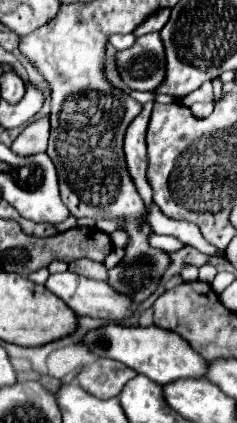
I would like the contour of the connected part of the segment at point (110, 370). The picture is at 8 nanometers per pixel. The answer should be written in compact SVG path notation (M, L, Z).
M98 358L92 364L86 364L80 374L76 376L76 382L80 388L84 388L88 394L108 400L120 394L124 384L132 380L136 372L130 368L124 368L124 364L110 360L110 358Z

